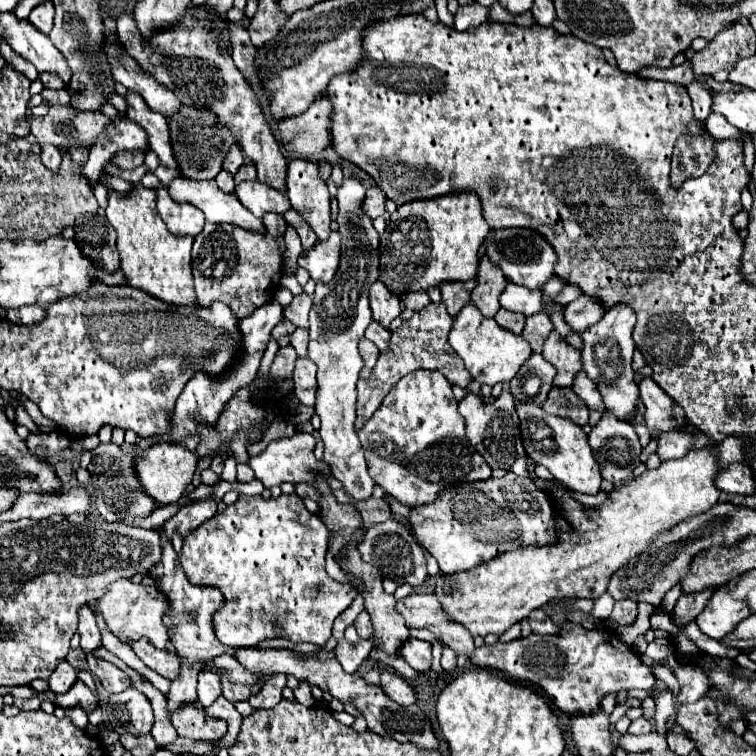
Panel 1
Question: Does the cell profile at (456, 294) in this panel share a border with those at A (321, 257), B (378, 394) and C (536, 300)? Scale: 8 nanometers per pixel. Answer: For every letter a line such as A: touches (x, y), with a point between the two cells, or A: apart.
A: apart
B: touches (446, 309)
C: apart

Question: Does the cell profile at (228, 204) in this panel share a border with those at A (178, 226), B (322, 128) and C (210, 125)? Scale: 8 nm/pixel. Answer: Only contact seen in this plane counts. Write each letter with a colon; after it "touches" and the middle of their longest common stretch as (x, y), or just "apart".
A: touches (188, 202)
B: apart
C: touches (195, 178)

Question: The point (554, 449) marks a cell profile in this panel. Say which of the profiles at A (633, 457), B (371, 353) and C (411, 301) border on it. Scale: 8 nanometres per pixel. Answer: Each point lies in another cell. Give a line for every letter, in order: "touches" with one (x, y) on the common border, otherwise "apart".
A: touches (594, 457)
B: apart
C: apart

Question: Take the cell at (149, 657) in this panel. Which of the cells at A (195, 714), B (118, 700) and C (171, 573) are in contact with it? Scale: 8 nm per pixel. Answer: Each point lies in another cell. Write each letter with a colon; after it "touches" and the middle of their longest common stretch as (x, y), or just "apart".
A: apart
B: apart
C: touches (179, 666)

